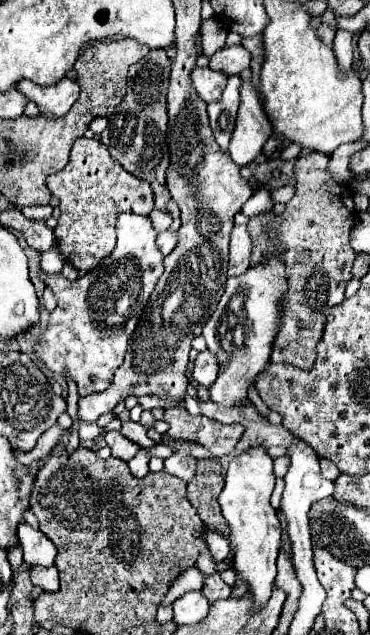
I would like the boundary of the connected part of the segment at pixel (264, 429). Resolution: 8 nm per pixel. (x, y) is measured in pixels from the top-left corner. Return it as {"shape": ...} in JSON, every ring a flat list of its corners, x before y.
{"shape":[[197,398,197,402,201,408,201,416,207,416,221,424,239,422,245,426,243,440,239,440,239,444,235,448,237,452,245,452,247,448,259,446,259,444,265,444,265,448,269,448,269,446,289,448,297,440,287,428,273,426,267,418,263,418,253,404,243,404,239,408,223,408,211,400]]}

